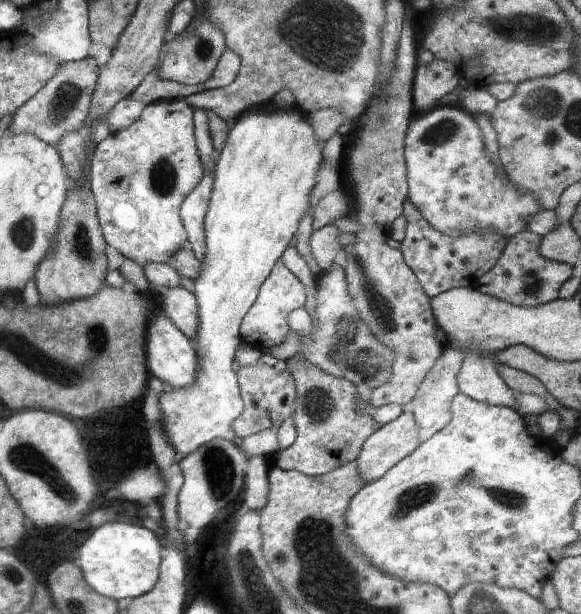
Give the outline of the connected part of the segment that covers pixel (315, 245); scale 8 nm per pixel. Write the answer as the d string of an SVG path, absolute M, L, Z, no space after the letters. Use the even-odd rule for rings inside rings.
M326 225L316 232L312 231L310 236L312 256L316 258L323 272L328 272L334 264L340 262L344 247L340 244L341 235L342 230L338 230L334 225Z

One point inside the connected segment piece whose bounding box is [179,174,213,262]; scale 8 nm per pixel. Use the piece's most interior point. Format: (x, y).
(193, 210)

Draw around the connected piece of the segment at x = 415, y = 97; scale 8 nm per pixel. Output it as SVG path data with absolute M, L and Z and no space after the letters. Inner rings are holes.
M436 60L420 64L415 68L412 85L412 104L415 112L425 113L434 110L435 103L450 94L454 86L458 86L458 74L454 66L446 60Z

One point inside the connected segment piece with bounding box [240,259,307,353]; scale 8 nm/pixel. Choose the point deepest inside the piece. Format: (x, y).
(264, 326)

